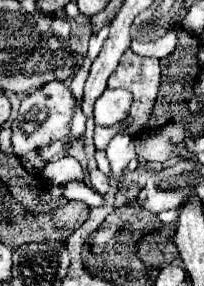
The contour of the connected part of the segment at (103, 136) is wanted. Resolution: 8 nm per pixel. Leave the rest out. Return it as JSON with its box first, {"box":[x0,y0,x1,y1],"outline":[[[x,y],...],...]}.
{"box":[95,49,161,150],"outline":[[[131,49],[125,51],[121,56],[120,63],[115,72],[109,76],[107,87],[109,88],[125,88],[129,92],[133,92],[133,103],[129,112],[129,118],[115,124],[115,126],[109,126],[109,128],[101,128],[97,126],[95,128],[95,146],[97,150],[105,150],[109,140],[117,134],[117,132],[127,132],[127,134],[137,134],[139,130],[143,130],[149,122],[149,116],[151,116],[151,108],[155,104],[155,98],[157,98],[157,90],[159,90],[159,80],[161,80],[161,68],[159,68],[159,60],[155,58],[141,58],[137,54],[133,54]]]}

